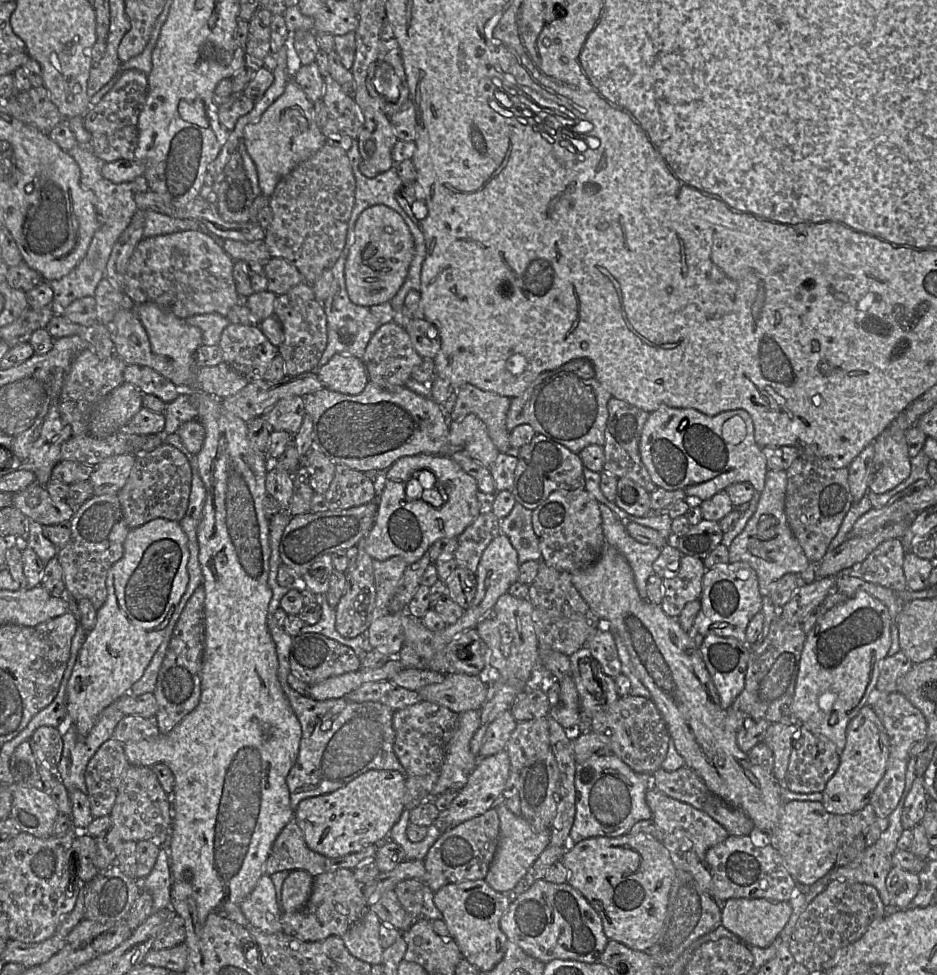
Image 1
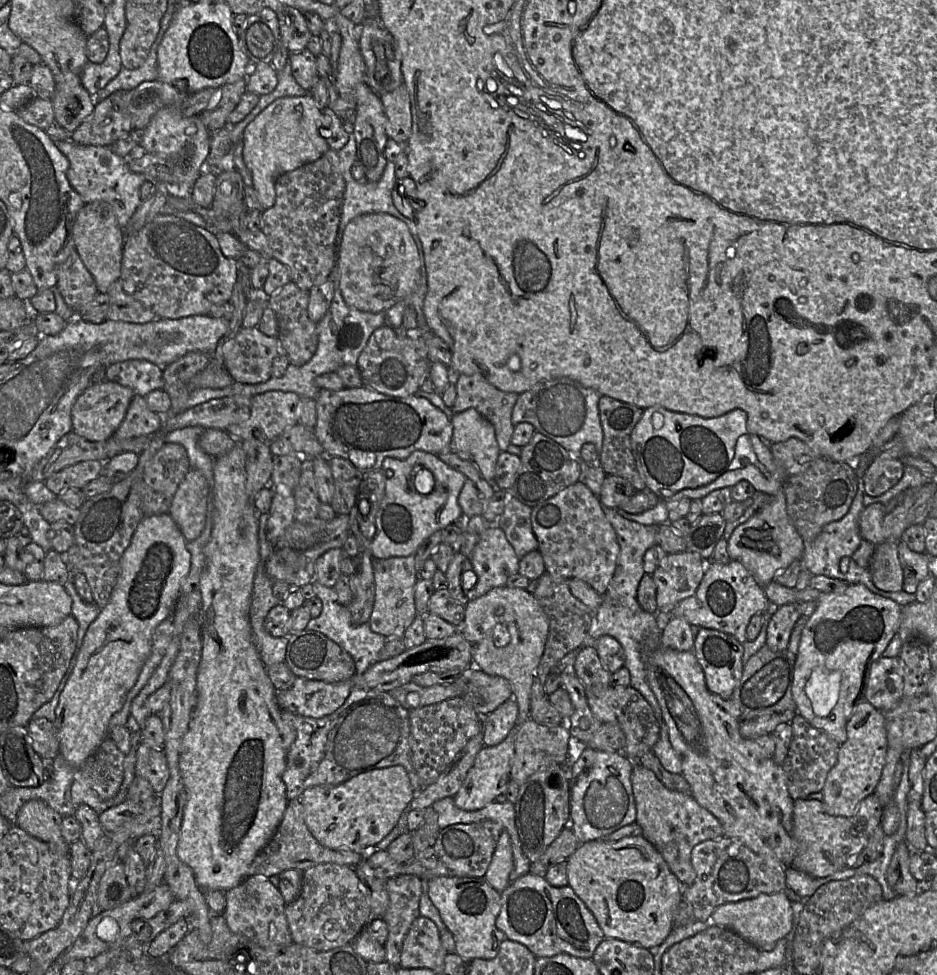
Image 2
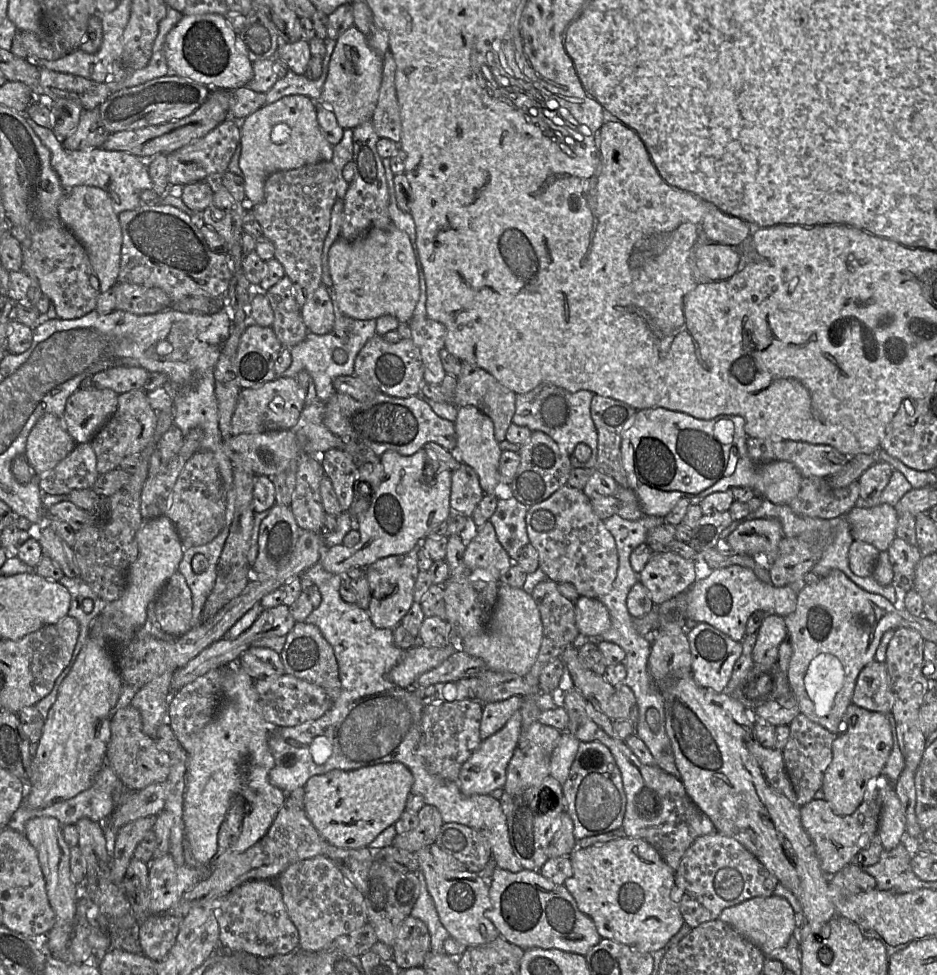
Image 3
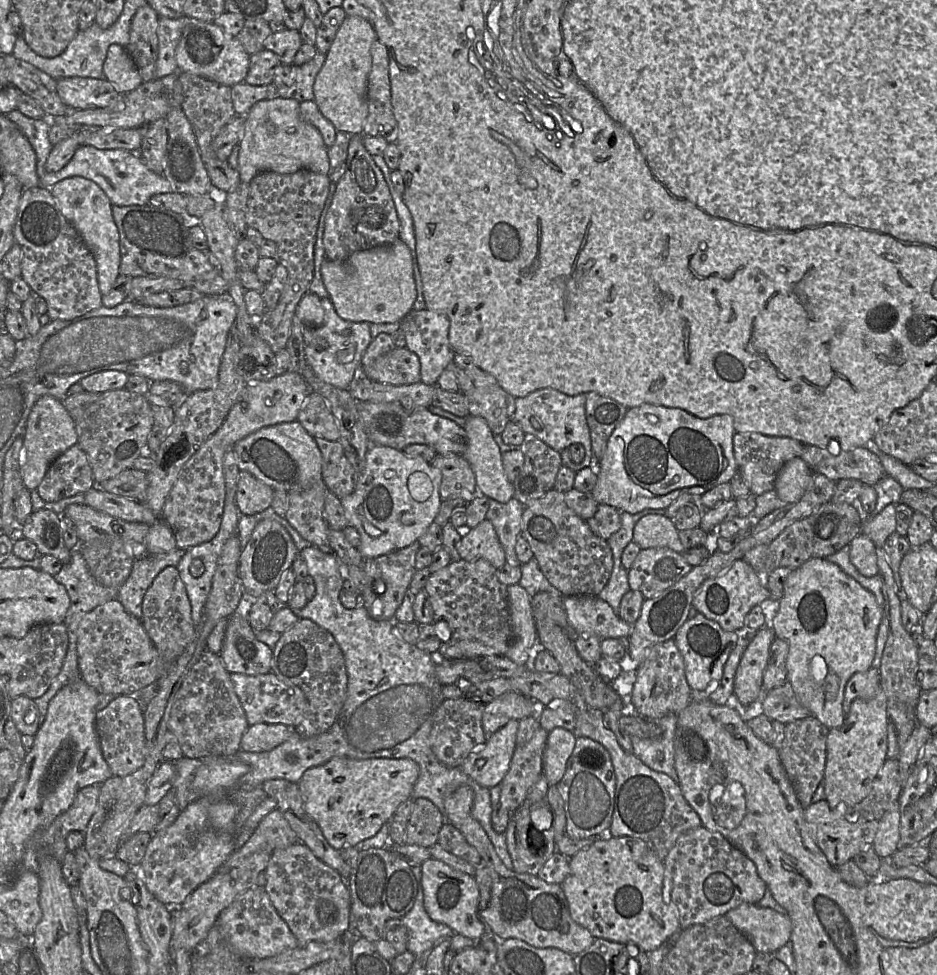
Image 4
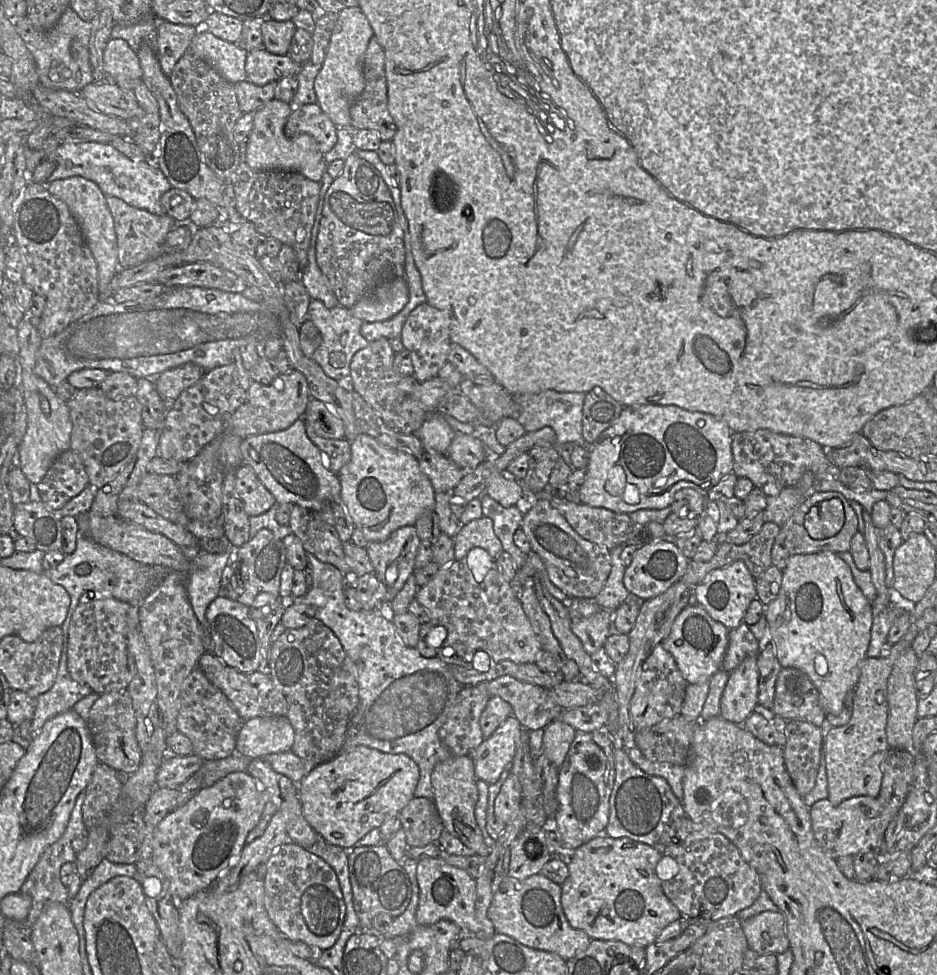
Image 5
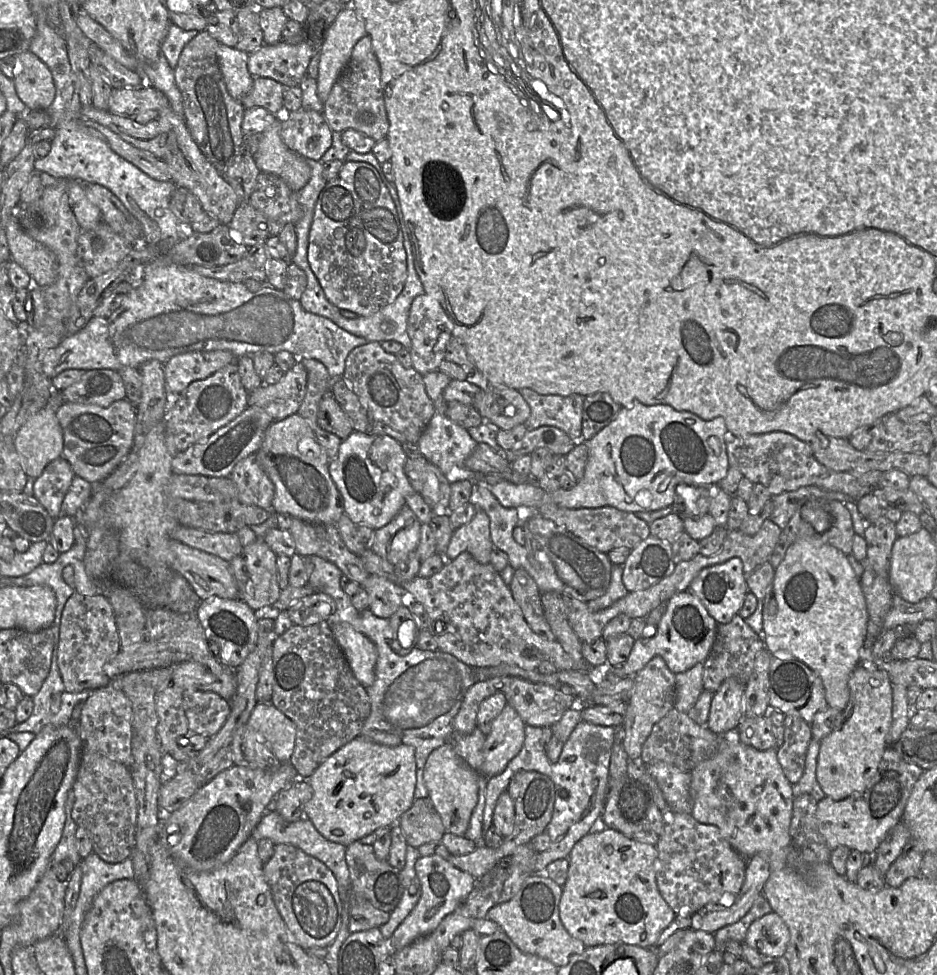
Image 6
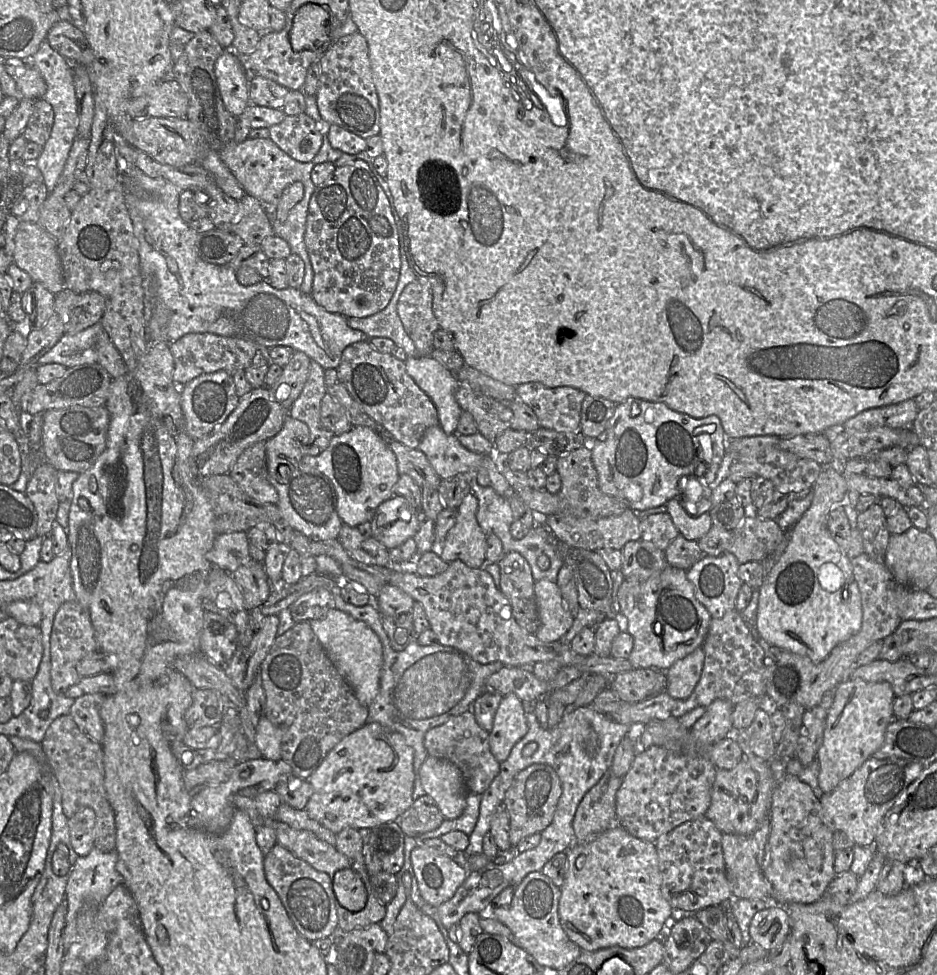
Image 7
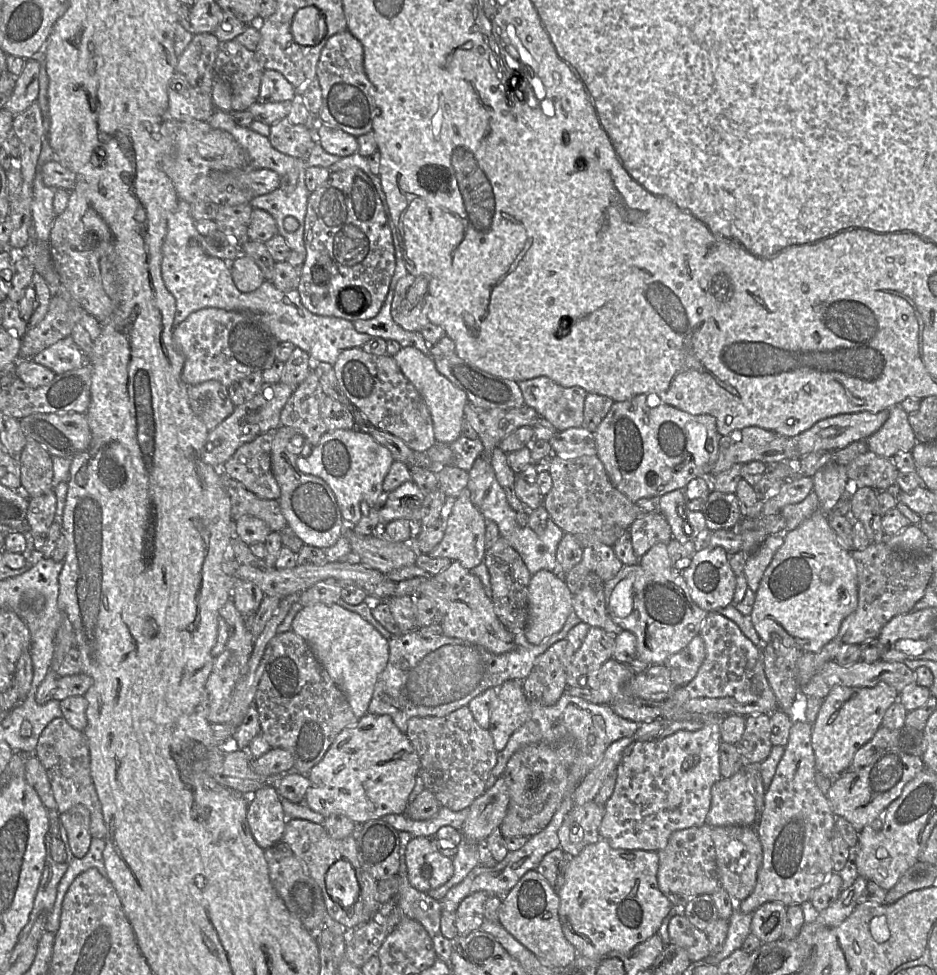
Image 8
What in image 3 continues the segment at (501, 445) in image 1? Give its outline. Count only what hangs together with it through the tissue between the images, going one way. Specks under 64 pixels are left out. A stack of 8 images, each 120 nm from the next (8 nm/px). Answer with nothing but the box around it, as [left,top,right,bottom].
[453,361,516,443]

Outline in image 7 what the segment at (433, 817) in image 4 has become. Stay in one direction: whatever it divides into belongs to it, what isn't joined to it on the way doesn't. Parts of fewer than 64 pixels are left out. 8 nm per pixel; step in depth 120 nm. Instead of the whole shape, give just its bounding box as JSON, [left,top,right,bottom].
[394,794,444,837]

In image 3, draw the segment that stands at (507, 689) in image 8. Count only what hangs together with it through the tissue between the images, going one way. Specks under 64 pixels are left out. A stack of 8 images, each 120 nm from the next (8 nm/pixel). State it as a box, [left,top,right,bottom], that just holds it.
[458,710,522,796]

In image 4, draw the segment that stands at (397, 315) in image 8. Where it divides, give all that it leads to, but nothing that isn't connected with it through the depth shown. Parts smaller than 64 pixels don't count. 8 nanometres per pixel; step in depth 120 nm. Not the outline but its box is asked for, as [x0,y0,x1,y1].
[400,308,456,385]

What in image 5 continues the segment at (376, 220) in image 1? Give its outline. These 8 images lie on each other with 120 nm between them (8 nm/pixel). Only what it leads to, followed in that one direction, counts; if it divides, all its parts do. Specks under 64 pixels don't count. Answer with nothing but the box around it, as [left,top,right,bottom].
[348,275,409,322]

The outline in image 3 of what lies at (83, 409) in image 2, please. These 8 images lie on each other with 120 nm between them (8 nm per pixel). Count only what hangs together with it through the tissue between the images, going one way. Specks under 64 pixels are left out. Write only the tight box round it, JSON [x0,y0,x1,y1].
[63,386,118,444]

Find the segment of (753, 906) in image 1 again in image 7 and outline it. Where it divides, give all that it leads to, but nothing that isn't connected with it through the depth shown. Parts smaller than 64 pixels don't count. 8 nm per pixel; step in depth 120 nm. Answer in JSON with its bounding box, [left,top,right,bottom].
[749,903,790,952]

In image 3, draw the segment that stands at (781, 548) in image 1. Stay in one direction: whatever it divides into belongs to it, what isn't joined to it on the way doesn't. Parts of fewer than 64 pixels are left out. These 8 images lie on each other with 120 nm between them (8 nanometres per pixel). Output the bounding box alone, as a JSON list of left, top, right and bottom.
[726,518,784,567]

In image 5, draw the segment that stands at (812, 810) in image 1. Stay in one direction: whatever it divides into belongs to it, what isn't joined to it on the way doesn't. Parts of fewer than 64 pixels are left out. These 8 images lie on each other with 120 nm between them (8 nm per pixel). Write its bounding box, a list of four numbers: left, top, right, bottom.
[809,748,915,860]

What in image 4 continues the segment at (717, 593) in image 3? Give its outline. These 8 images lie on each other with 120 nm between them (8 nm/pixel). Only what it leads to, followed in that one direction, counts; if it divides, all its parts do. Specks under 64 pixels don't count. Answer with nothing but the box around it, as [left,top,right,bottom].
[693,559,770,632]

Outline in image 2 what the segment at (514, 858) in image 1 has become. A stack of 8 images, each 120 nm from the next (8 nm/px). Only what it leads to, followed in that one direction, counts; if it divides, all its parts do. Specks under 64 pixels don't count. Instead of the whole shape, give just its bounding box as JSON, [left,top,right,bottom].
[484,829,513,893]

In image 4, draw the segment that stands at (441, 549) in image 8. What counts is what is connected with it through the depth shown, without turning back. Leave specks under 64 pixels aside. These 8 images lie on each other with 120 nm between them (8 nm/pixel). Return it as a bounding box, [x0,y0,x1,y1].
[458,519,506,569]

